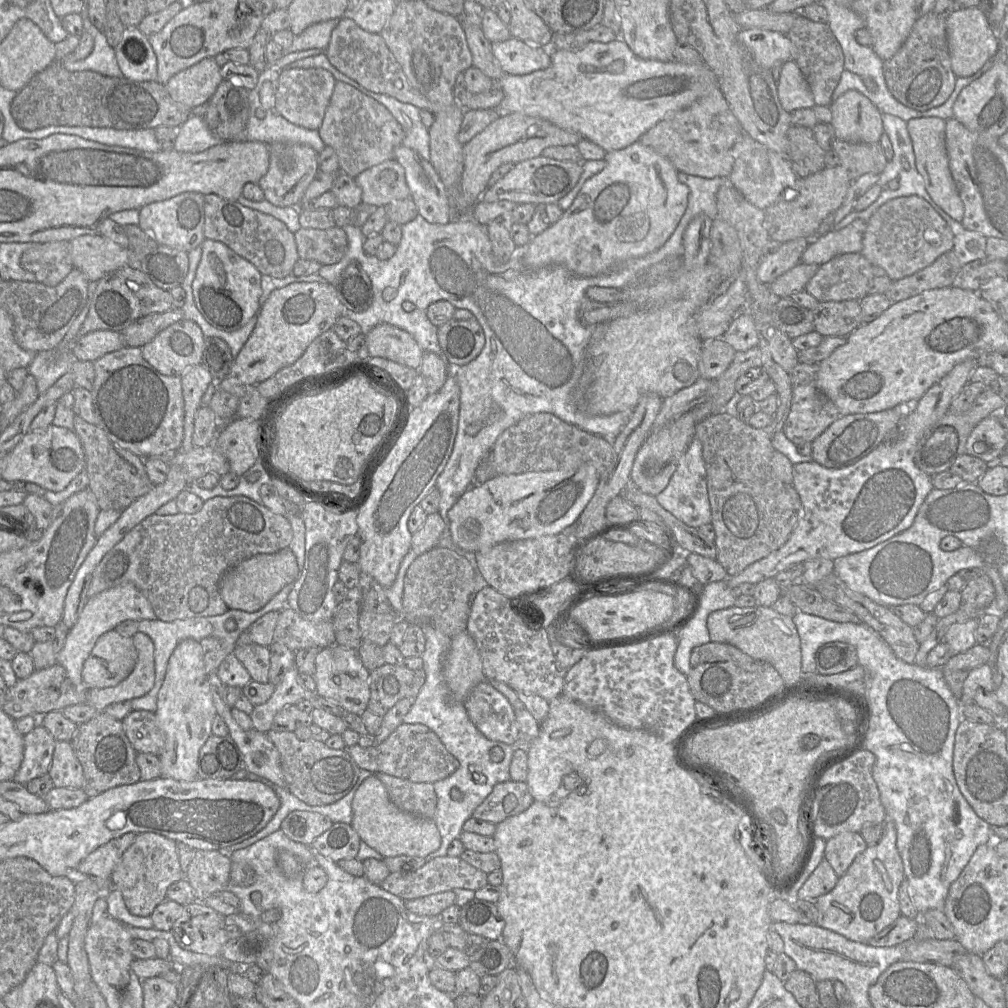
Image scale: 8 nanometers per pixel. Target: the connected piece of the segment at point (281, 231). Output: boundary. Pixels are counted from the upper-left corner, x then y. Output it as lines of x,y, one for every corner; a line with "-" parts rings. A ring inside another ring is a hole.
215,194
204,195
204,227
206,239
219,241
253,264
261,275
284,278
292,274
299,259
294,233
275,217
245,207

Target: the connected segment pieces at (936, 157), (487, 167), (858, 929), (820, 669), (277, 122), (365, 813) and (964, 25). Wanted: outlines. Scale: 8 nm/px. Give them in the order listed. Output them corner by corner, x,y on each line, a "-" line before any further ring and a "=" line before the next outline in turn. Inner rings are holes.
938,117
911,119
907,122
907,130
912,141
916,168
924,179
926,191
945,214
961,222
964,216
964,205
949,169
945,125
946,121
=
522,113
502,115
463,145
464,169
460,183
462,194
467,197
470,206
474,205
488,187
491,174
502,164
517,164
536,158
545,148
551,146
576,146
581,139
585,138
542,118
=
886,816
879,842
867,846
855,857
845,874
838,878
835,887
814,900
818,910
815,924
850,940
868,943
901,915
898,889
903,879
904,868
896,848
895,823
=
828,642
816,652
816,671
822,675
832,675
847,671
858,664
855,648
845,642
=
268,65
259,71
257,84
253,89
249,91
249,105
250,112
245,129
245,139
246,141
260,141
266,144
271,144
275,142
279,143
294,143
294,144
304,144
313,148
317,153
321,152
325,148
325,143
321,139
318,130
310,130
291,123
286,118
284,118
276,109
262,109
261,103
261,87
264,82
270,82
270,89
276,94
276,89
278,85
278,77
281,70
284,68
279,68
277,65
=
371,775
359,786
352,802
352,827
369,847
383,858
407,855
426,857
439,849
441,836
433,819
421,818
399,810
389,799
382,782
=
980,7
953,11
946,19
946,33
952,70
956,77
975,74
999,51
996,33
989,24
987,13

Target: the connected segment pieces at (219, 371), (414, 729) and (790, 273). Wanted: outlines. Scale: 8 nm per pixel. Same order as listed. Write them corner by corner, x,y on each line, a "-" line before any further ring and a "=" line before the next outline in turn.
205,337
200,364
206,368
212,379
222,380
228,375
233,362
228,344
218,337
=
402,723
381,743
368,748
356,744
346,747
346,750
360,769
372,773
382,772
414,783
433,784
449,777
460,765
439,737
423,724
=
798,263
769,284
771,293
777,298
787,298
795,292
804,290
807,282
819,268
816,264

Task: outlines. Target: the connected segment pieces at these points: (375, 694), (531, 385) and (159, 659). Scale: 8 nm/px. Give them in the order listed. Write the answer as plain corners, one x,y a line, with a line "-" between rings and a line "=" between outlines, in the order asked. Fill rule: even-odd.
384,665
370,671
370,698
372,713
384,717
388,710
403,698
416,698
425,683
423,668
412,670
403,665
=
678,171
677,177
680,182
687,185
689,194
686,210
668,240
657,250
643,257
627,260
615,269
598,276
578,276
560,265
550,265
538,269
529,268
523,260
523,249
517,247
508,261
499,262
492,253
491,242
485,227
474,222
471,218
454,216
447,224
431,224
419,214
412,221
401,226
401,240
396,246
394,255
388,260
380,260
375,255
371,256
364,252
363,241
365,236
360,228
351,224
340,227
347,236
347,252
339,262
322,265
317,272
326,282
333,285
341,271
352,261
359,262
370,278
373,301
366,311
360,313
343,308
341,316
358,323
363,335
366,335
373,327
381,323
387,323
408,332
423,352
435,353
445,362
447,375
453,375
459,385
460,410
454,447
444,470
436,480
435,486
440,492
438,513
445,521
445,530
438,541
437,547
449,548
464,556
474,568
475,583
473,592
470,594
470,609
475,595
488,586
488,583
478,570
476,553
463,551
453,543
449,532
448,511
467,490
471,490
477,485
474,481
476,469
490,453
500,434
527,415
545,412
551,413
584,431
612,441
631,418
632,411
617,412
611,415
593,415
588,413
582,405
580,385
586,367
587,349
593,340
595,327
584,325
580,321
579,311
581,305
588,300
586,290
589,287
624,289
640,281
652,265
663,260
677,261
677,268
681,266
682,237
688,223
698,214
704,214
711,220
717,217
716,193
721,186
727,183
727,178
703,178
680,171
-
386,287
396,290
396,296
390,301
384,301
382,298
382,291
-
440,300
450,302
456,309
470,311
483,329
485,335
484,347
480,354
466,365
449,364
438,342
438,328
427,318
426,309
428,306
-
404,301
413,303
416,308
411,312
404,311
401,307
=
293,583
285,585
263,608
255,612
246,612
238,609
229,609
221,615
187,618
182,620
174,620
164,622
156,620
141,620
138,623
138,632
148,635
154,644
154,663
155,663
155,683
153,688
144,696
131,700
132,711
147,710
155,713
157,710
157,700
160,688
163,685
168,661
177,645
185,639
193,639
200,642
206,637
216,637
236,644
239,635
246,631
257,619
271,611
281,611
287,607
288,595
292,590
-
233,619
237,623
234,631
227,631
225,623
227,620

